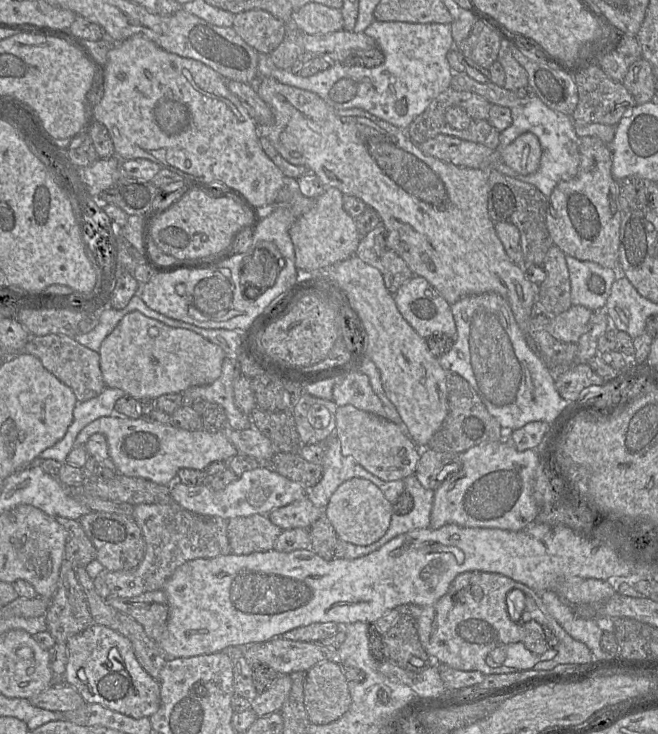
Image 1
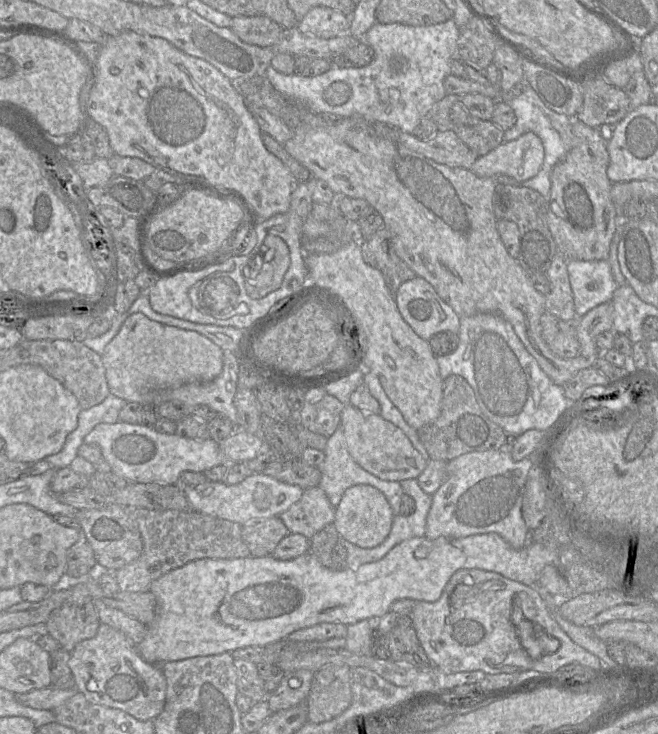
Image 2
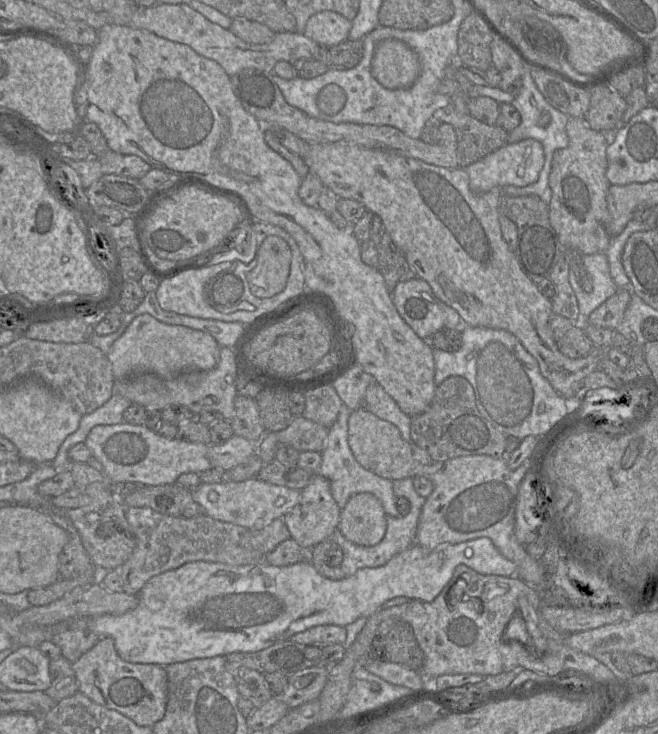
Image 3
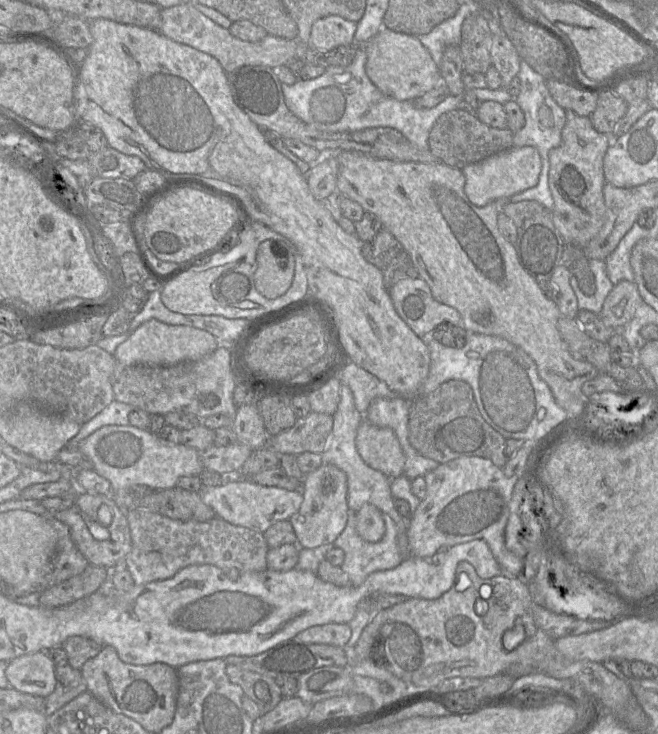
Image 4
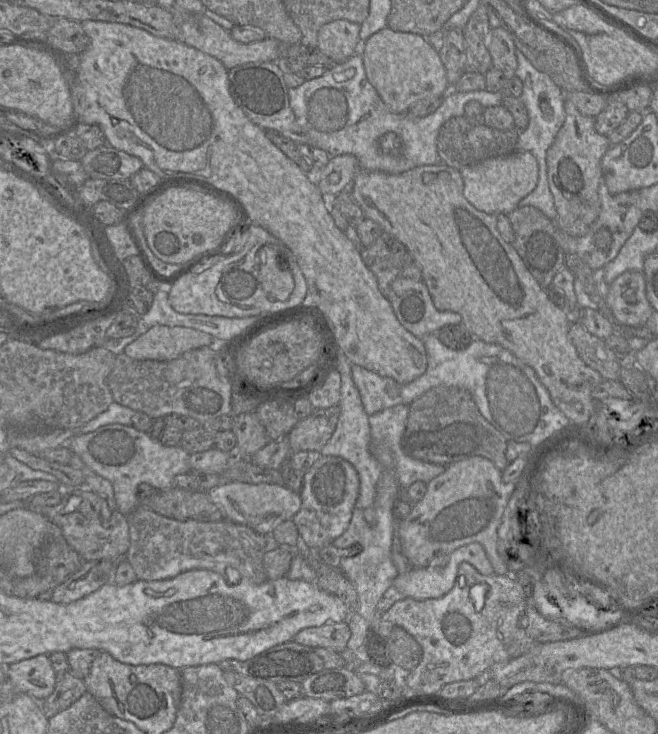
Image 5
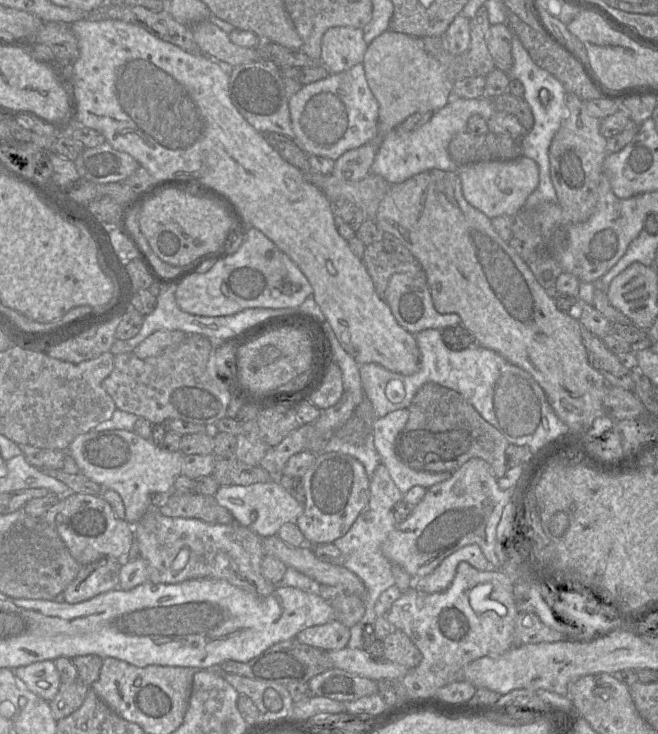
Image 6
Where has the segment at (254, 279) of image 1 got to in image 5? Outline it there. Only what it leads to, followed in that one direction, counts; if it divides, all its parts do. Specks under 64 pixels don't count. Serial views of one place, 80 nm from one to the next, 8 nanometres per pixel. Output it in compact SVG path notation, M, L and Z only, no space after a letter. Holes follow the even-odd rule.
M265 244L258 250L261 283L271 301L287 300L294 290L293 261L296 258L284 244Z

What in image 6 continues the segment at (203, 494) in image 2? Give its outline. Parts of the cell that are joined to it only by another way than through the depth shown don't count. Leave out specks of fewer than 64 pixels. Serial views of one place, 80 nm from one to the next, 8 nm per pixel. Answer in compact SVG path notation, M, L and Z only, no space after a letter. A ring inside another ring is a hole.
M276 478L250 485L220 486L214 499L231 512L235 522L249 528L262 539L277 536L283 524L295 522L304 511L304 505L298 502Z

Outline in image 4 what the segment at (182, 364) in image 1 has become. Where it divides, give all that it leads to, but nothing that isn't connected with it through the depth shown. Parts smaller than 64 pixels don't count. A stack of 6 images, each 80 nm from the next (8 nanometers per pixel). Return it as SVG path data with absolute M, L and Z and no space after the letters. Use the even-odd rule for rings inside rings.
M150 319L118 345L113 356L123 365L174 366L183 361L200 360L211 354L219 345L219 341L205 330L186 325L169 325L157 319Z

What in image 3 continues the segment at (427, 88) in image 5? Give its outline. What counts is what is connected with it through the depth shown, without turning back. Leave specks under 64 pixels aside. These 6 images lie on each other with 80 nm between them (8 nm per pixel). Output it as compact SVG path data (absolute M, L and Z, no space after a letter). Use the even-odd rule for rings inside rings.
M400 40L381 41L371 62L371 74L389 90L409 88L420 74L418 55Z

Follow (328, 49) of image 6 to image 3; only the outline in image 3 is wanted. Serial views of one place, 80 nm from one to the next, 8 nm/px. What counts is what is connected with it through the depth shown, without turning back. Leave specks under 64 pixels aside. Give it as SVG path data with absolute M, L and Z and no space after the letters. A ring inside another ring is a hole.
M321 11L312 15L306 24L304 35L321 47L332 47L346 41L352 21L333 11Z

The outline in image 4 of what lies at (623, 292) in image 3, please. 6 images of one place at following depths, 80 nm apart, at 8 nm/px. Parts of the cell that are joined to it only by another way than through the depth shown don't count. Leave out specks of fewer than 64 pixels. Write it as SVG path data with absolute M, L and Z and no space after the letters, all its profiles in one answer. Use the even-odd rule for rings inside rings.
M623 280L614 285L598 315L605 325L620 329L633 318L642 302L637 284Z

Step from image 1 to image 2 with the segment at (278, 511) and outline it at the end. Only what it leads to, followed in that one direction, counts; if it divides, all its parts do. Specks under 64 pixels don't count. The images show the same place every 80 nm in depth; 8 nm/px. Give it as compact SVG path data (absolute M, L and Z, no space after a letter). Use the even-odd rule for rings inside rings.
M319 487L305 489L302 497L278 516L290 533L304 535L309 540L317 532L331 525L335 507Z

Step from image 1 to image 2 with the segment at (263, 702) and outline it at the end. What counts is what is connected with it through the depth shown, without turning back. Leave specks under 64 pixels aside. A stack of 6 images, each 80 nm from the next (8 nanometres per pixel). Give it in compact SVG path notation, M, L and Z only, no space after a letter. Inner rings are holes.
M298 670L285 673L278 688L268 693L266 700L272 712L292 708L305 702L311 688L314 672Z

